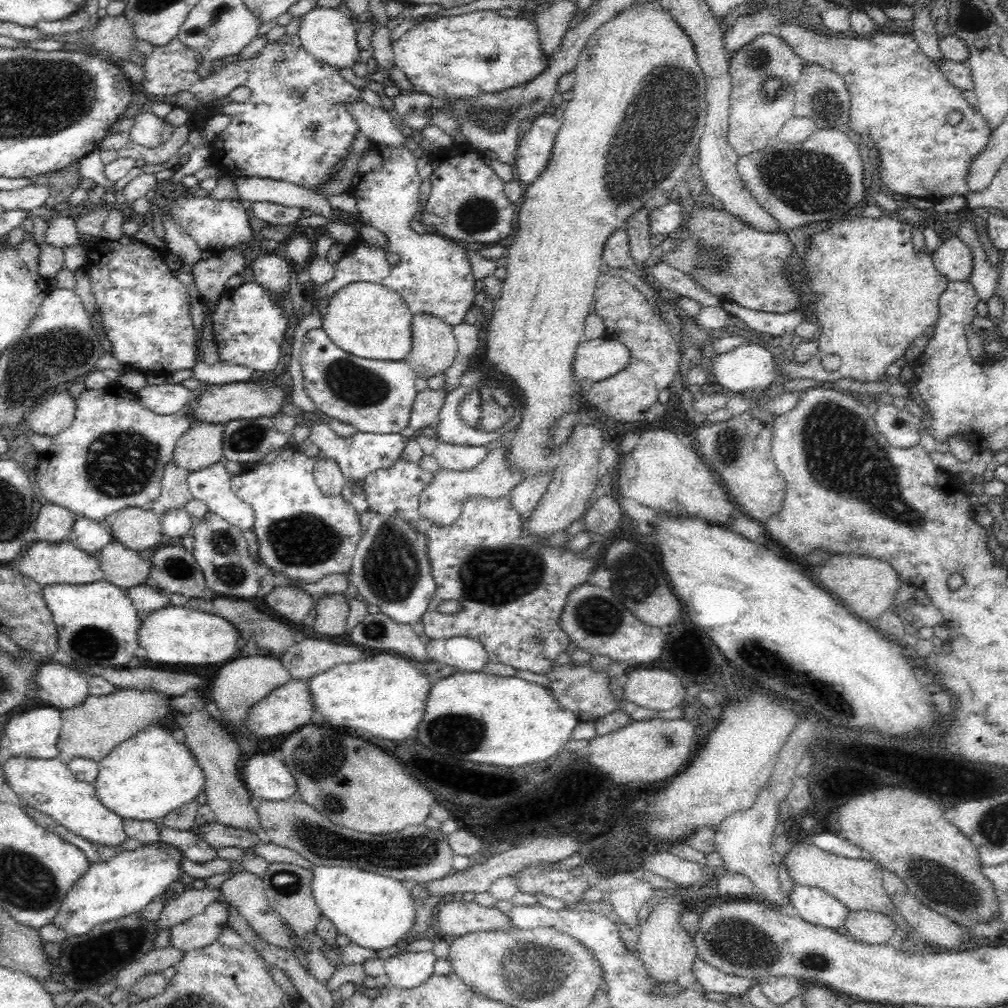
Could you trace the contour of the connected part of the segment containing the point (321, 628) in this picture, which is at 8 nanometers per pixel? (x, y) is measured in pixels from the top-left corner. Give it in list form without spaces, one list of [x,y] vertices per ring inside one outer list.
[[[350,593],[328,594],[319,598],[313,606],[316,610],[316,633],[324,636],[338,636],[346,632],[349,616]]]

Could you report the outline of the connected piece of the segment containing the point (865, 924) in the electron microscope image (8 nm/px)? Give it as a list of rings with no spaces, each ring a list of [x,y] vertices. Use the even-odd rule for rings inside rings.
[[[848,911],[843,925],[849,937],[856,942],[869,945],[887,944],[888,940],[894,936],[896,928],[893,920],[885,914],[870,911]]]

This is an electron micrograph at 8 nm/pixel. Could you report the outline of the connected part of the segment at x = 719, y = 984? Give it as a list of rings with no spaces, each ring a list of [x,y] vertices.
[[[699,958],[694,961],[688,978],[696,980],[706,992],[728,995],[744,995],[748,986],[757,982],[742,976],[720,972]]]

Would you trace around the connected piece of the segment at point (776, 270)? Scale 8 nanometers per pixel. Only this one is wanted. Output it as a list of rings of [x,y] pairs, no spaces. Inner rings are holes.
[[[696,208],[694,210],[694,218],[692,218],[689,224],[690,228],[680,236],[682,244],[678,244],[678,250],[675,250],[672,254],[668,254],[666,260],[662,261],[668,262],[672,267],[679,268],[684,273],[688,274],[688,272],[691,272],[693,276],[691,275],[690,278],[695,277],[695,282],[707,288],[710,292],[717,294],[723,302],[724,300],[736,301],[740,305],[746,306],[746,308],[762,312],[787,313],[794,309],[796,302],[798,302],[798,293],[792,291],[788,285],[788,280],[782,277],[782,268],[784,268],[786,258],[790,256],[792,248],[790,248],[788,239],[782,233],[759,231],[740,222],[738,218],[724,212],[724,210],[722,214],[718,215],[717,210],[704,210],[704,208],[700,208],[700,210]],[[700,246],[702,248],[712,246],[712,248],[719,248],[719,250],[723,248],[723,252],[729,254],[728,260],[731,267],[724,273],[713,271],[713,267],[709,269],[698,268],[698,264],[696,263],[696,248],[700,248]]]

